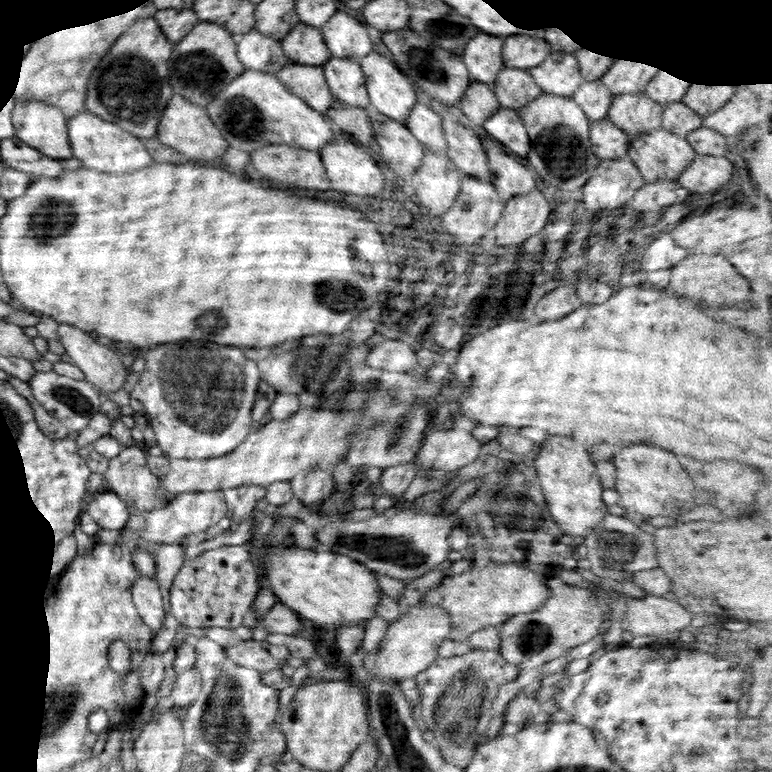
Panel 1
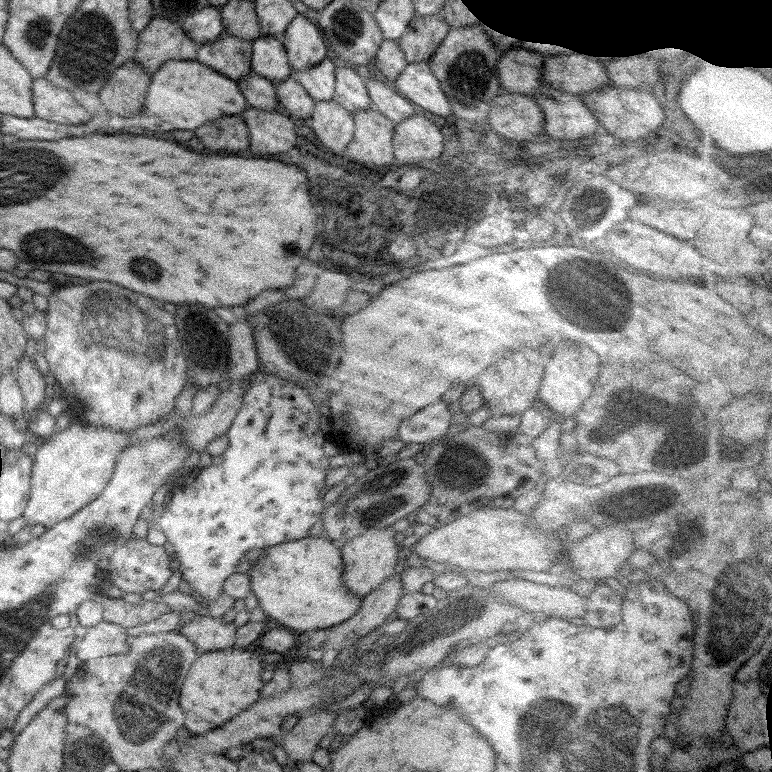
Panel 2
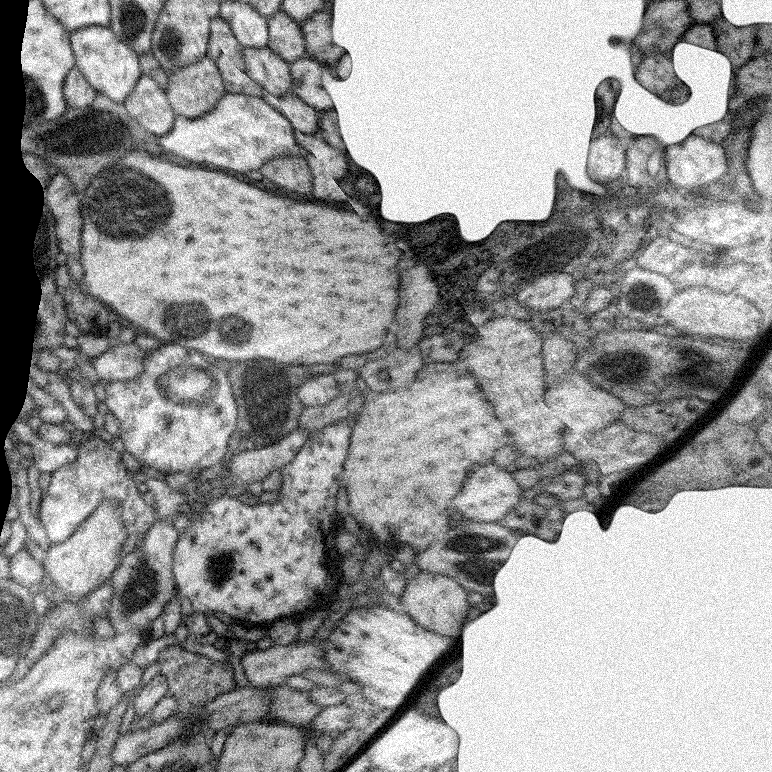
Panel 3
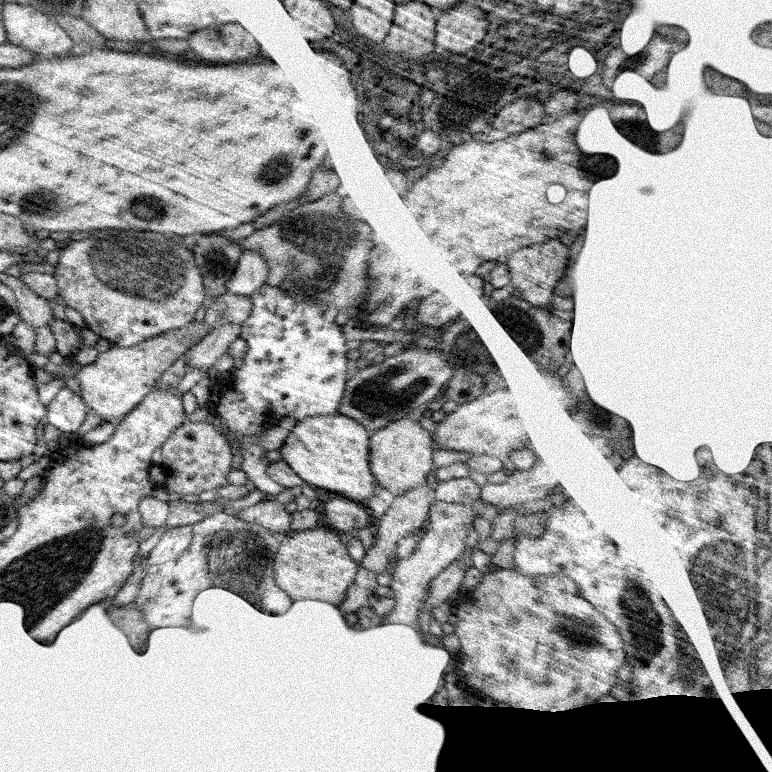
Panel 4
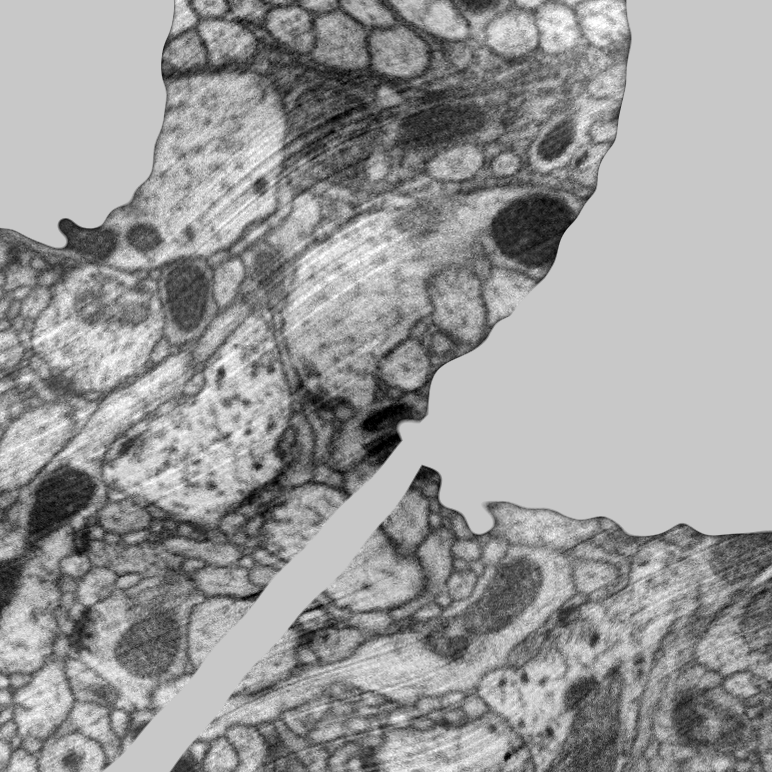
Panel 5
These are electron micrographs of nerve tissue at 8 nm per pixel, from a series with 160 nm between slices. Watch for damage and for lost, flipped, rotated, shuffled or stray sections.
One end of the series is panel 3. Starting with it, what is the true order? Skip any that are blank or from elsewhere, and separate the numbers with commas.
3, 5, 2, 4, 1

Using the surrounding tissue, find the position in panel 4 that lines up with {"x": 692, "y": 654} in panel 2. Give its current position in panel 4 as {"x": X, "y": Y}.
{"x": 762, "y": 460}

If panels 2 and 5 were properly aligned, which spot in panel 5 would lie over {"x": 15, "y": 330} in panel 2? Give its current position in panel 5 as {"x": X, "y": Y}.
{"x": 7, "y": 319}

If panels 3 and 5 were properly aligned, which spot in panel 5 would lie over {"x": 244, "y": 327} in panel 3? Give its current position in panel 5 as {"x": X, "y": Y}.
{"x": 161, "y": 228}

